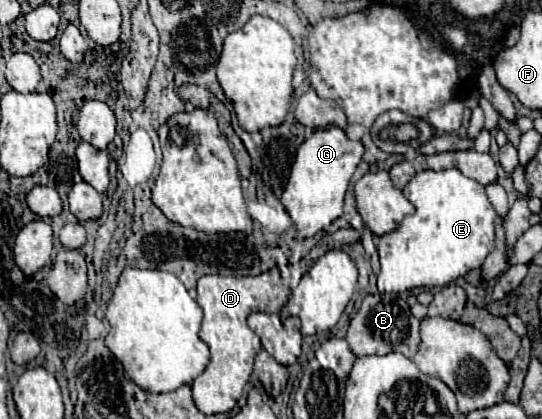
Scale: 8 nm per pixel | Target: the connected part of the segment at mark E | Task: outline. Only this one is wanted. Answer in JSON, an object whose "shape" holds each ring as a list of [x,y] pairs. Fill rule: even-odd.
{"shape":[[[458,168],[442,172],[424,170],[416,174],[402,192],[414,204],[416,212],[406,216],[396,230],[384,234],[378,240],[381,269],[377,275],[377,288],[380,293],[399,294],[412,288],[446,286],[448,282],[466,276],[472,268],[482,266],[484,258],[494,248],[494,222],[497,214],[492,204],[488,204],[486,188],[480,182],[464,176]]]}

